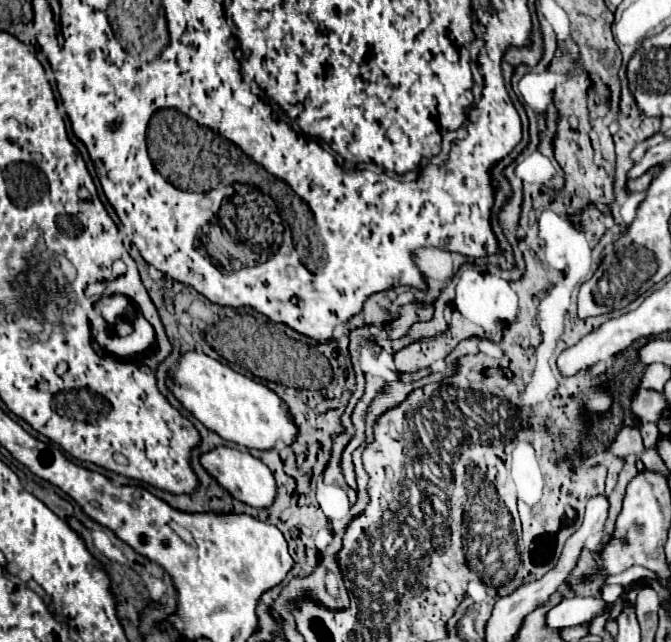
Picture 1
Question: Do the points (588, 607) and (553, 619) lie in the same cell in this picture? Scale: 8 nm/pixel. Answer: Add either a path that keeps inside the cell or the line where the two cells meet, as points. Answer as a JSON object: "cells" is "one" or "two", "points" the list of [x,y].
{"cells":"one","points":[[570,607]]}

